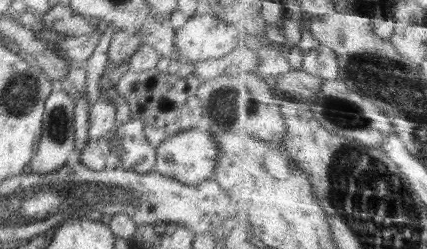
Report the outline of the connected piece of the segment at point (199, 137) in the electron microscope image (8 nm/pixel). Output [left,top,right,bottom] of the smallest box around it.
[153,125,219,185]

